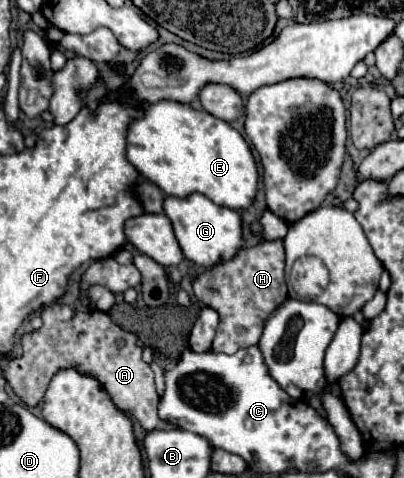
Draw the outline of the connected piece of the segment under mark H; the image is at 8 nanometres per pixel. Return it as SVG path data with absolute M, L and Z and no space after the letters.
M266 241L256 247L242 249L232 259L222 261L198 275L192 287L198 301L220 313L220 325L212 343L214 353L232 355L242 347L258 345L264 321L272 309L288 297L284 281L284 243Z

